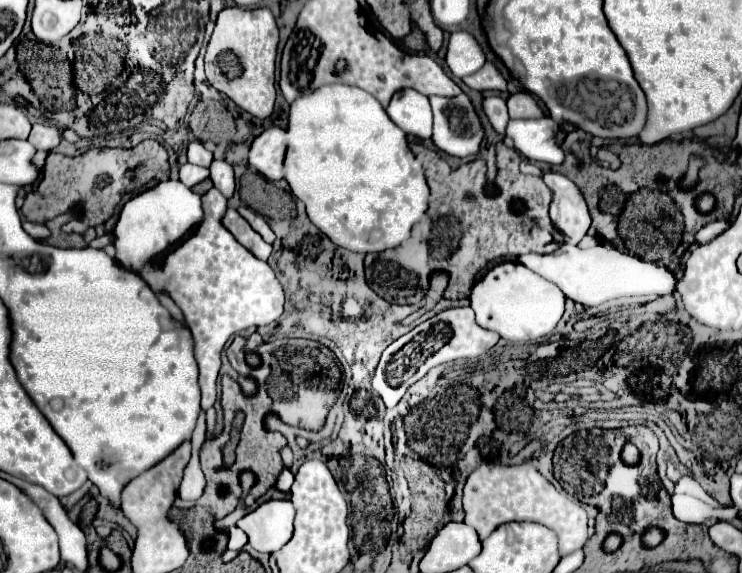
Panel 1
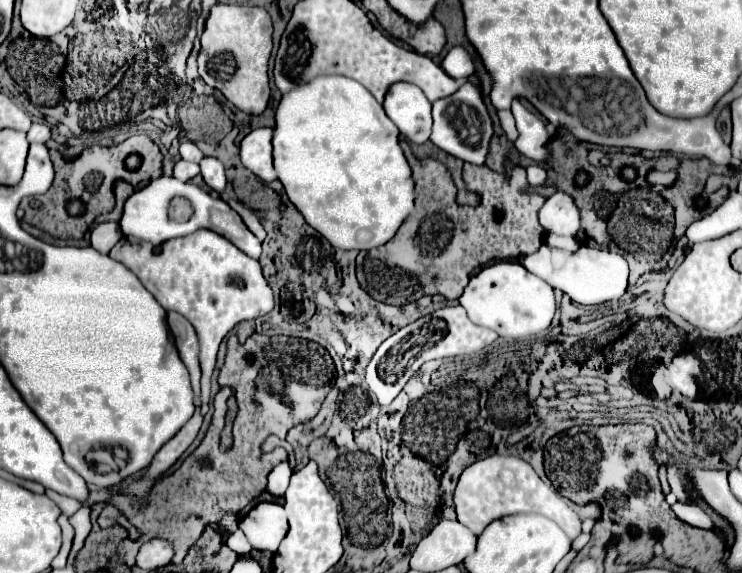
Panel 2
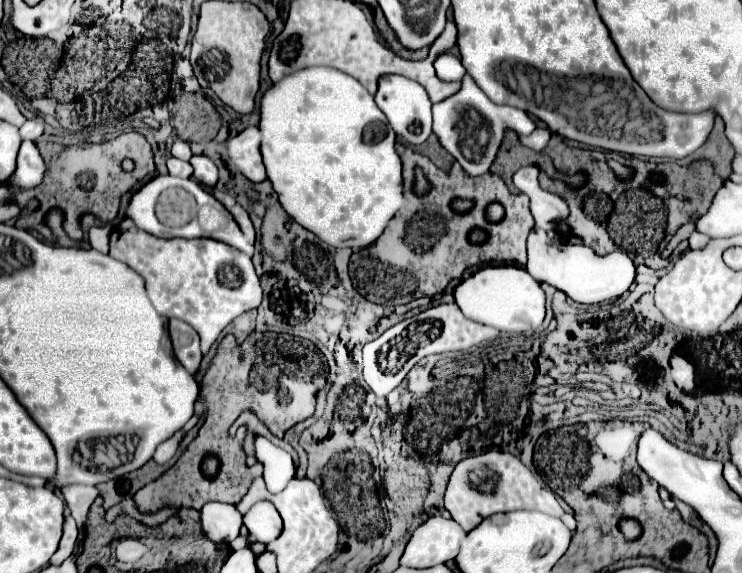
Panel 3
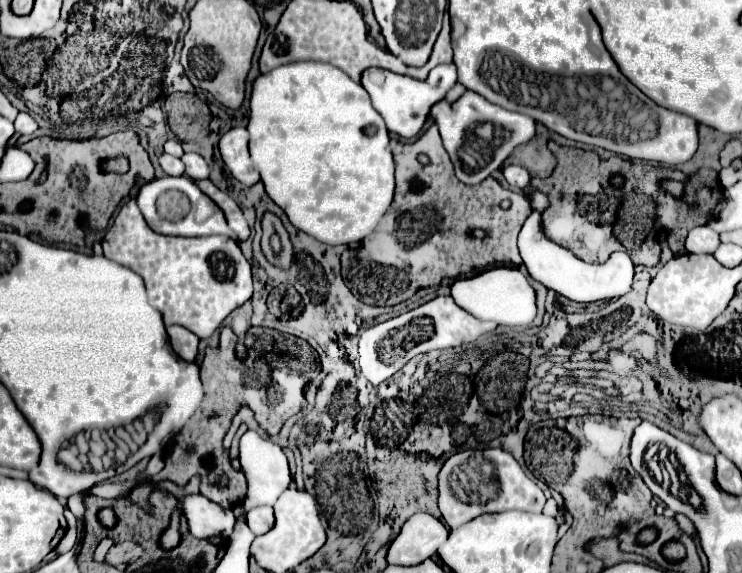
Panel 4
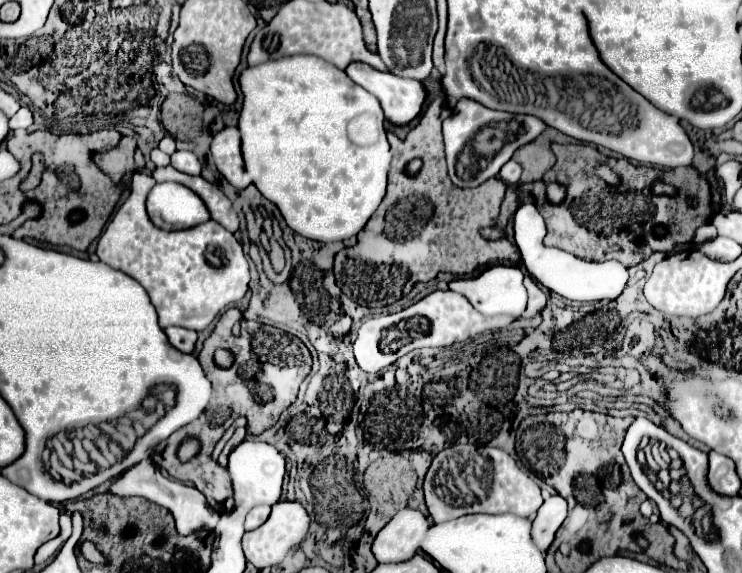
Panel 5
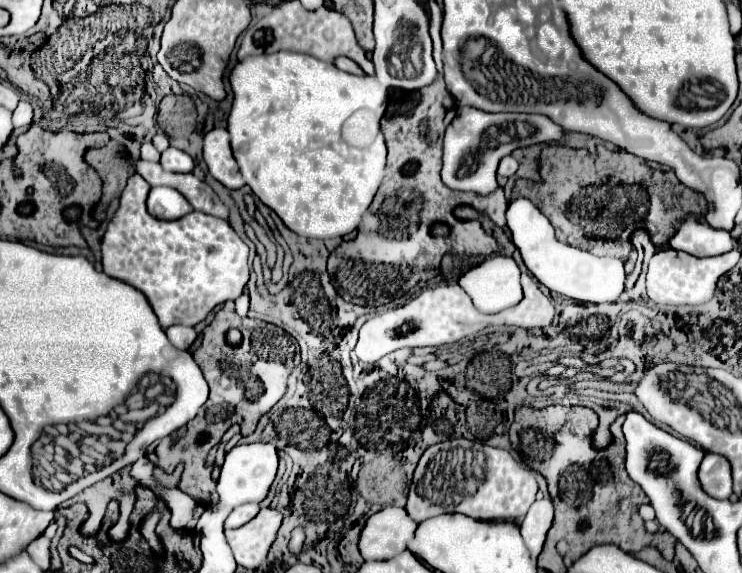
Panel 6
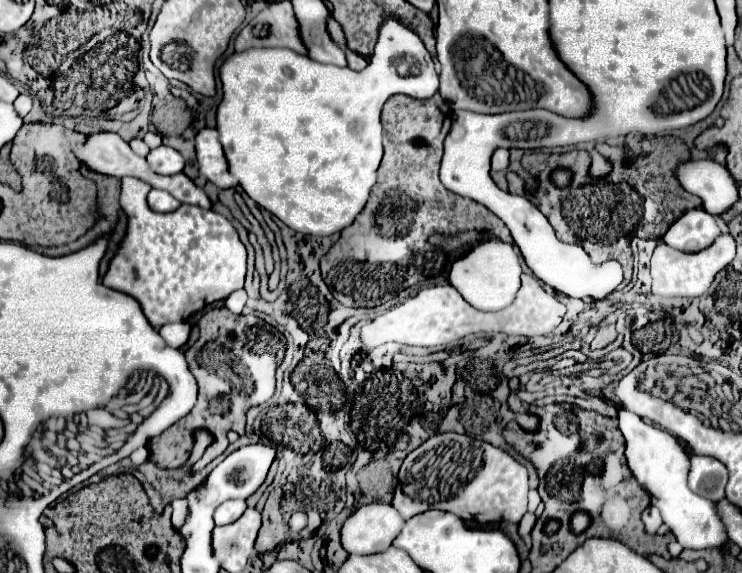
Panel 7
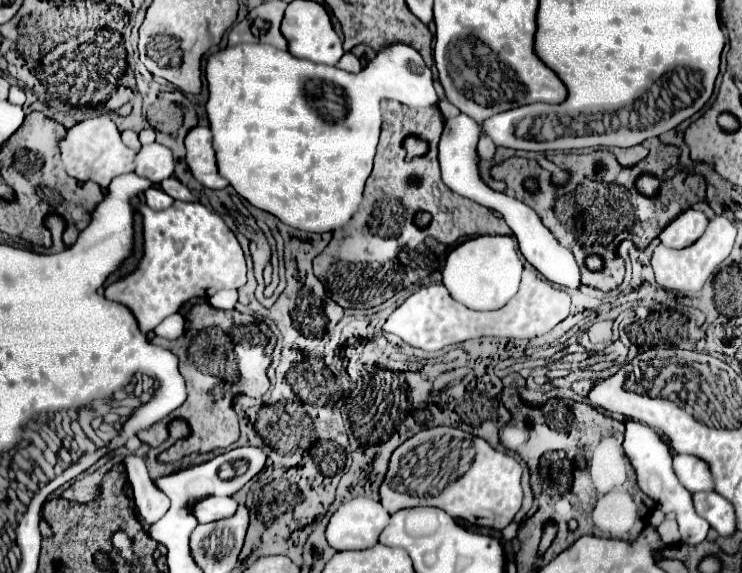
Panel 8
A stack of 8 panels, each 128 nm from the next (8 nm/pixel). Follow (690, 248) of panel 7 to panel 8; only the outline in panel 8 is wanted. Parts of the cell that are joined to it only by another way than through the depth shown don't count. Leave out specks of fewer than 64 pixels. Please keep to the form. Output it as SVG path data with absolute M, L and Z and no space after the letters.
M686 210L682 212L678 218L674 218L662 232L660 232L660 240L662 244L666 244L668 248L686 248L690 244L694 244L706 230L708 226L708 218L704 212L698 210Z

